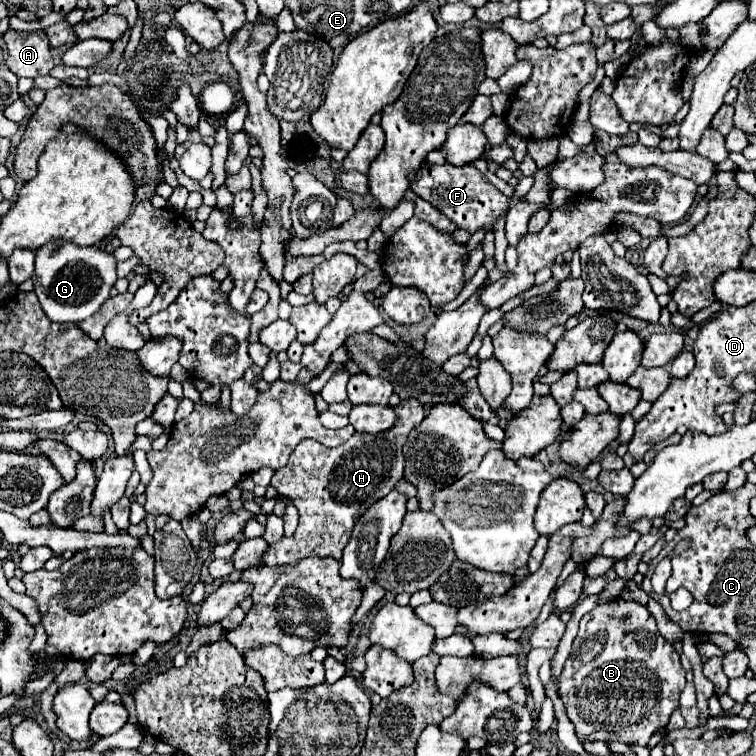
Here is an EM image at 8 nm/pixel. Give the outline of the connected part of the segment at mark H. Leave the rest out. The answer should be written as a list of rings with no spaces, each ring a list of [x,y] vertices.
[[[418,398],[400,400],[394,406],[396,424],[382,434],[354,432],[352,438],[336,448],[304,438],[292,452],[288,464],[274,472],[272,488],[292,498],[300,512],[300,524],[292,538],[282,538],[268,546],[264,564],[268,566],[296,566],[300,558],[334,556],[342,558],[342,550],[352,534],[352,526],[376,498],[392,492],[398,480],[404,478],[404,452],[402,446],[408,434],[426,416],[424,404]]]

